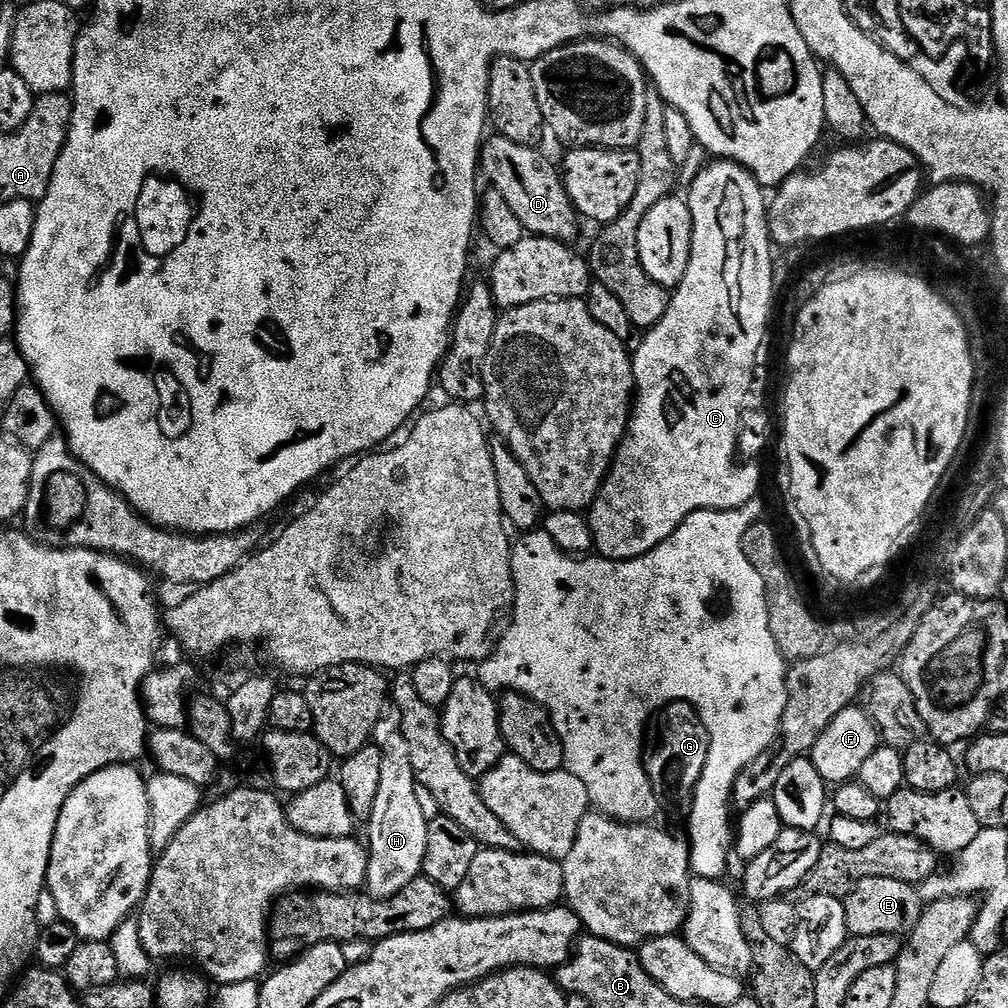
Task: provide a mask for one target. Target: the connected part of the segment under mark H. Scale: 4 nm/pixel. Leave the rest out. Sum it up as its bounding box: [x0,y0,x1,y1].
[365,710,429,899]

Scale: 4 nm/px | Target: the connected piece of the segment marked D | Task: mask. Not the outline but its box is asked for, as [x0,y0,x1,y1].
[479,134,581,245]

